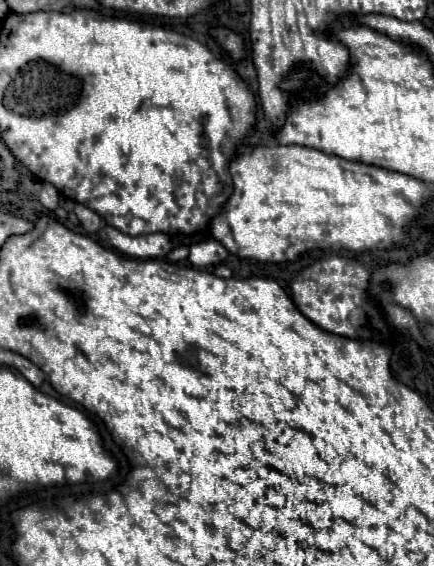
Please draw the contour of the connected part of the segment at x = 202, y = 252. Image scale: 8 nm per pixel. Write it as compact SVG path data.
M205 239L189 247L189 261L195 267L213 267L223 263L229 257L229 251L215 239Z

